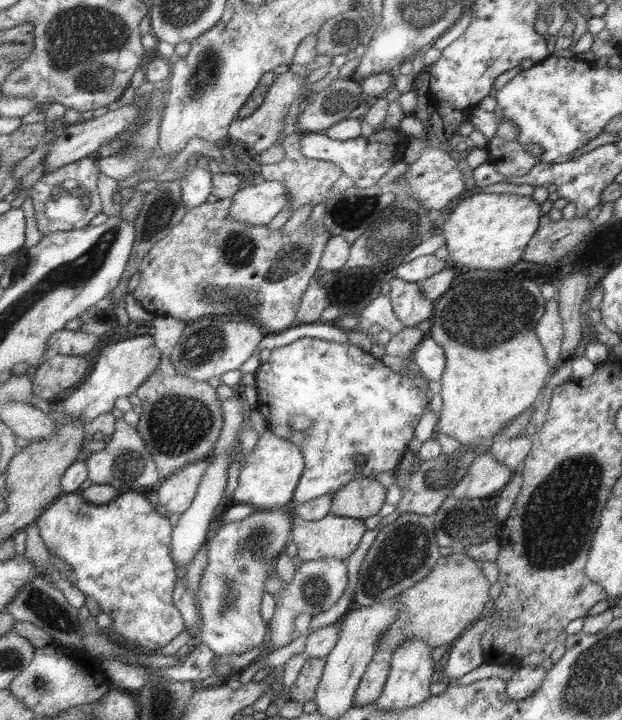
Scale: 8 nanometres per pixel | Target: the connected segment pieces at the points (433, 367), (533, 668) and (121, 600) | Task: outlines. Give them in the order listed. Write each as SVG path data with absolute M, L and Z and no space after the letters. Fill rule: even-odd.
M425 335L412 352L411 361L418 366L426 380L440 380L445 368L443 349L429 336Z
M520 665L506 681L505 694L511 700L523 700L531 696L541 686L543 677L547 674L541 665Z
M138 490L119 493L109 503L90 504L78 492L64 493L34 521L47 551L71 567L66 584L95 600L111 618L111 631L123 645L158 652L181 630L183 620L171 602L176 565L171 559L172 527L167 515Z

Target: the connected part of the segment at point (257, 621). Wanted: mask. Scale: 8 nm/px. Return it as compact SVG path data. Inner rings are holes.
M288 507L284 508L273 508L273 509L263 509L263 510L253 510L247 518L239 520L237 522L229 522L229 524L223 524L215 532L210 533L205 545L207 548L207 566L203 571L203 575L199 580L198 590L194 594L194 603L196 610L198 612L198 624L199 631L195 636L194 642L202 643L206 645L216 656L221 655L241 655L252 648L258 647L263 644L268 636L268 624L261 618L259 614L259 605L261 605L261 595L264 592L264 581L268 576L273 574L273 564L276 562L278 555L285 552L285 548L289 543L290 531L291 531L291 518L292 513Z

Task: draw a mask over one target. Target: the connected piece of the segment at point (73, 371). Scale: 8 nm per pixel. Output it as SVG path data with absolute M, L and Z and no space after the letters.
M49 353L35 368L31 379L32 394L48 401L62 390L67 390L67 388L72 388L73 384L77 384L87 372L87 368L89 364L83 355Z

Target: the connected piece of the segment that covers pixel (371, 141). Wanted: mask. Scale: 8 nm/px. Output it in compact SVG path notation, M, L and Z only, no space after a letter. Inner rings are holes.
M381 122L379 128L367 138L357 136L347 140L330 139L323 132L299 133L297 146L301 148L301 154L305 158L327 161L335 164L341 173L351 178L353 187L359 189L370 188L387 172L387 169L399 160L400 152L409 142L410 136L406 136L398 127L391 127L386 122Z

